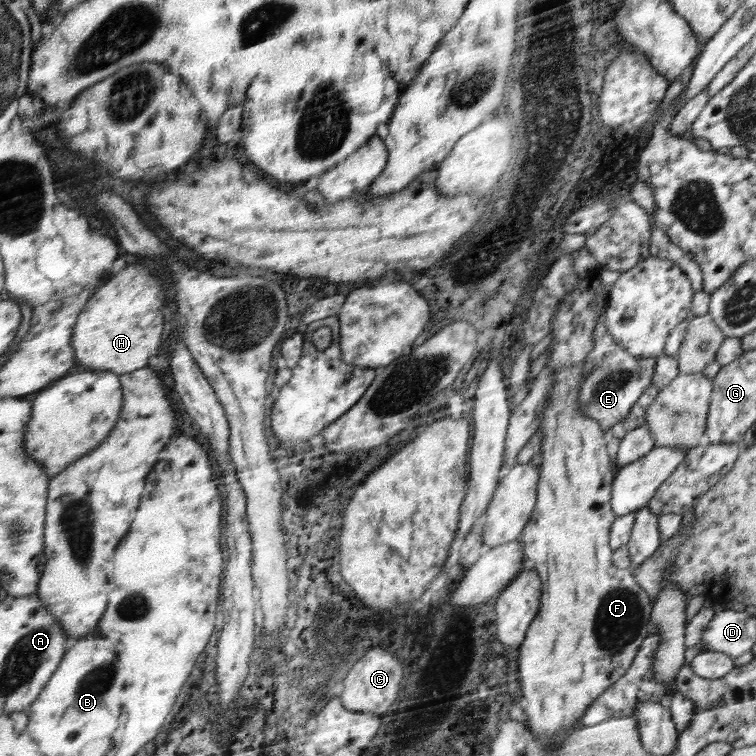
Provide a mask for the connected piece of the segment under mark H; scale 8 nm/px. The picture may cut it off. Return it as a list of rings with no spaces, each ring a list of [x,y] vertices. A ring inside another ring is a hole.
[[[128,264],[120,273],[110,277],[96,289],[96,298],[88,302],[88,310],[80,311],[80,326],[75,326],[71,338],[75,358],[80,358],[80,366],[112,371],[116,375],[129,375],[144,369],[148,358],[160,348],[162,332],[166,326],[164,308],[166,298],[158,300],[162,294],[162,276],[152,274],[144,266]]]

